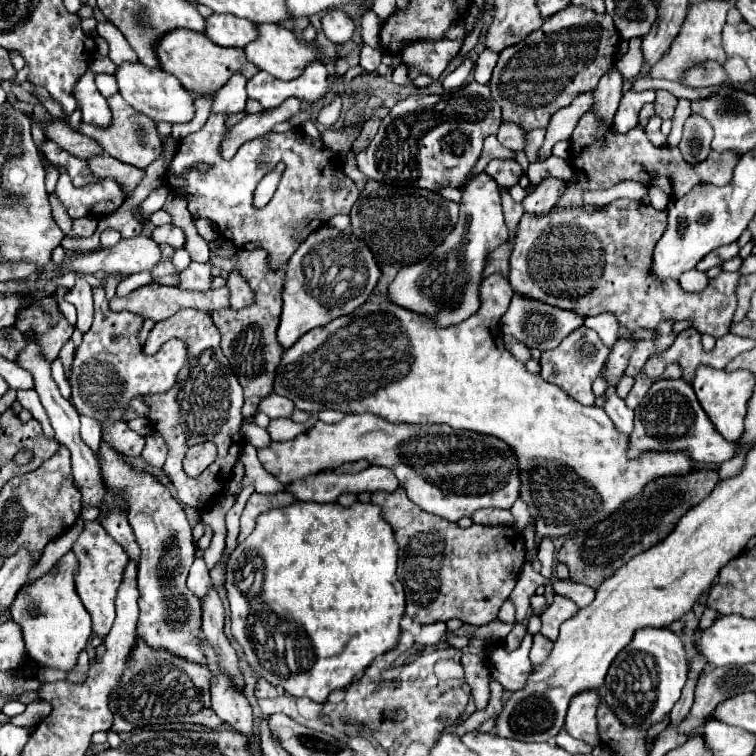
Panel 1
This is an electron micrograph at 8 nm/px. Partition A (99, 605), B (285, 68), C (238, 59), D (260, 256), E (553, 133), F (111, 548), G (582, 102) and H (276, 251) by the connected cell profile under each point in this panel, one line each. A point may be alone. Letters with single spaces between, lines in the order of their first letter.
A F
B
C
D
E G
H

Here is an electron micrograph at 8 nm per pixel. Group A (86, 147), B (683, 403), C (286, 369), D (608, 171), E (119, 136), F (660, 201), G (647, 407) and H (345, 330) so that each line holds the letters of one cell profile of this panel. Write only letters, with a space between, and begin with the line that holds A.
A
B G
C H
D
E
F

